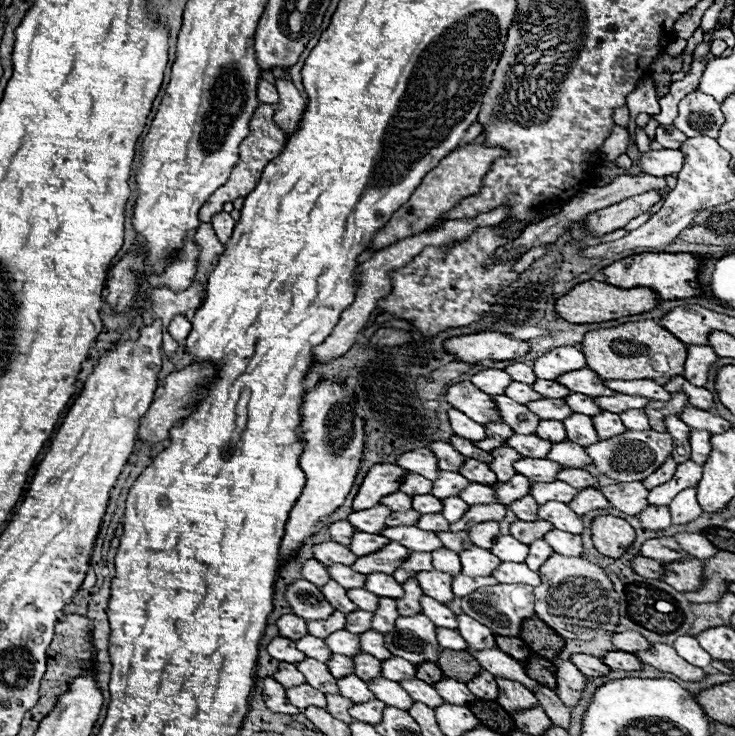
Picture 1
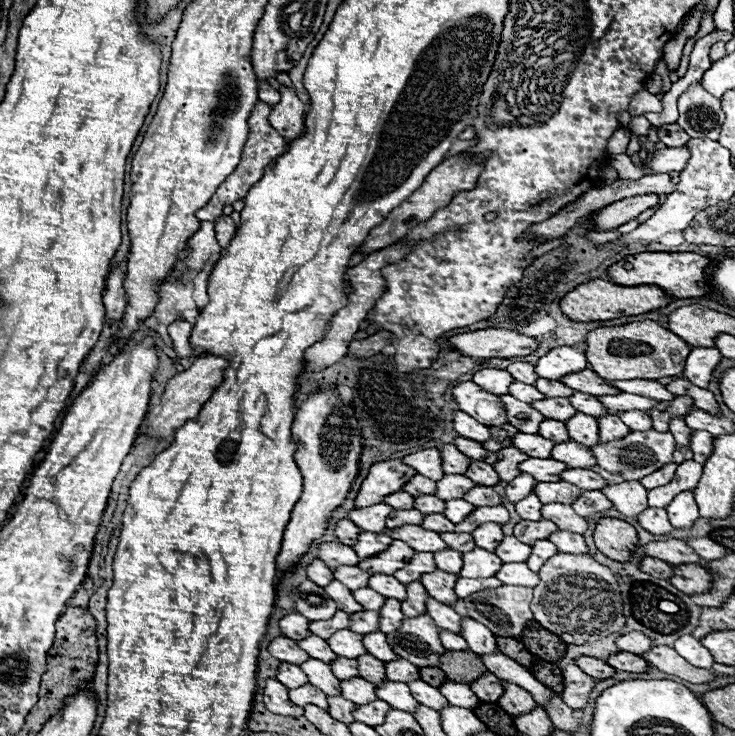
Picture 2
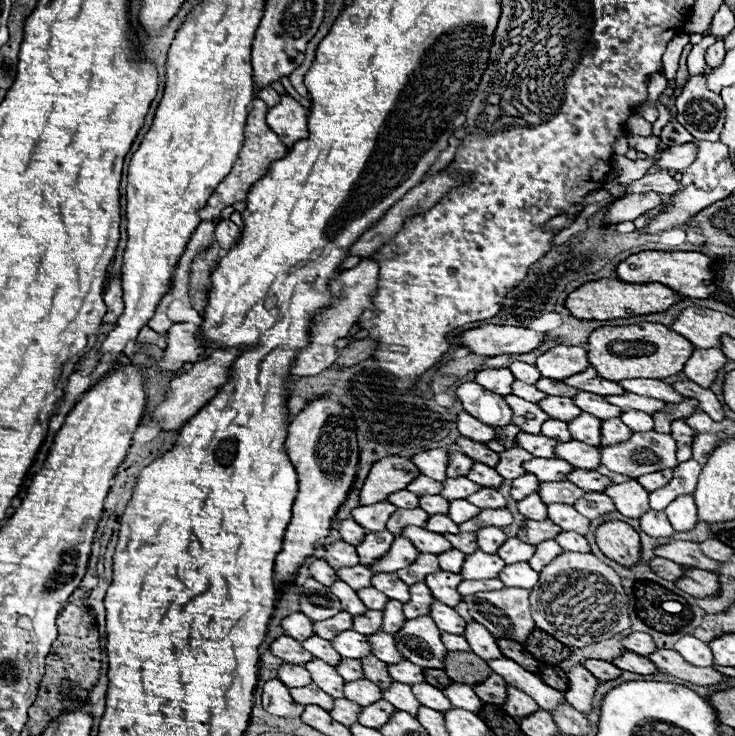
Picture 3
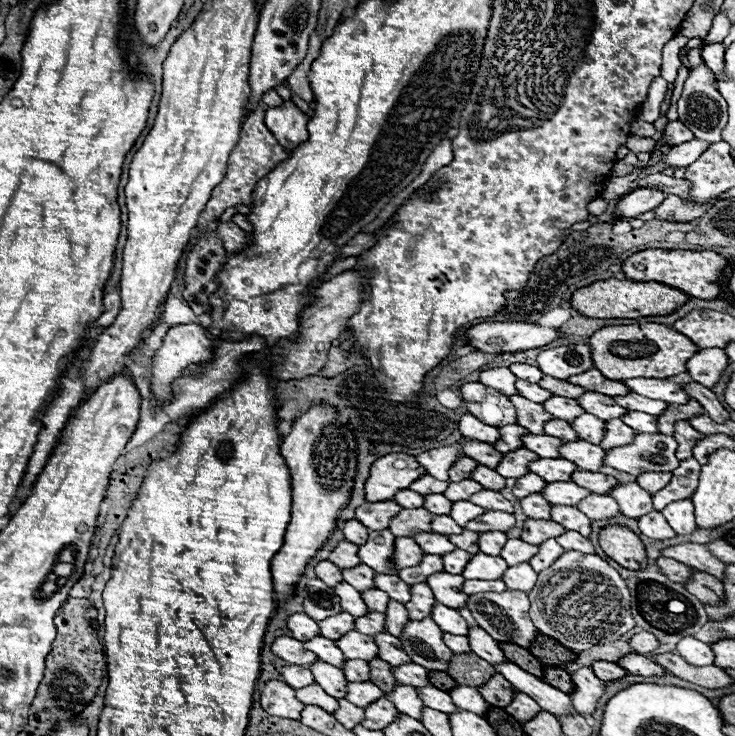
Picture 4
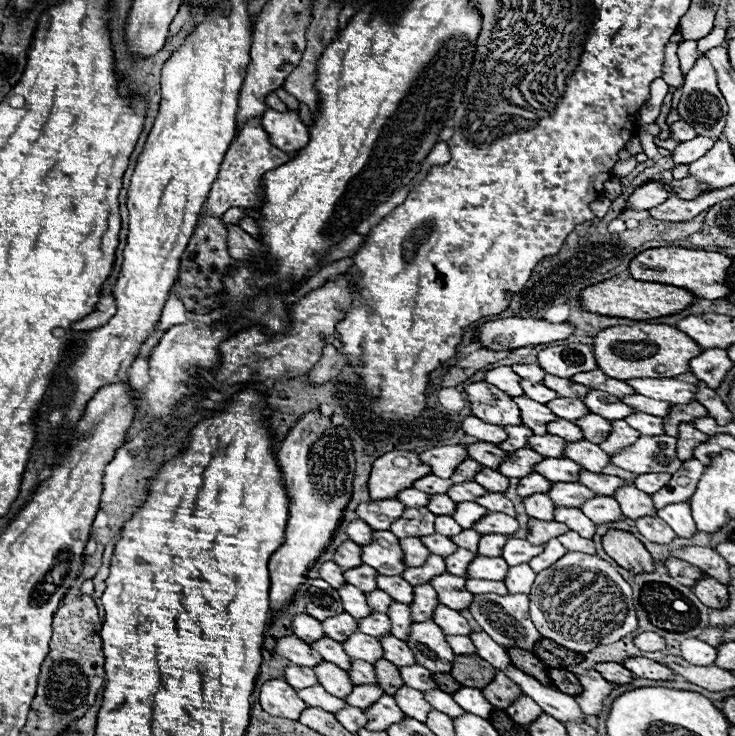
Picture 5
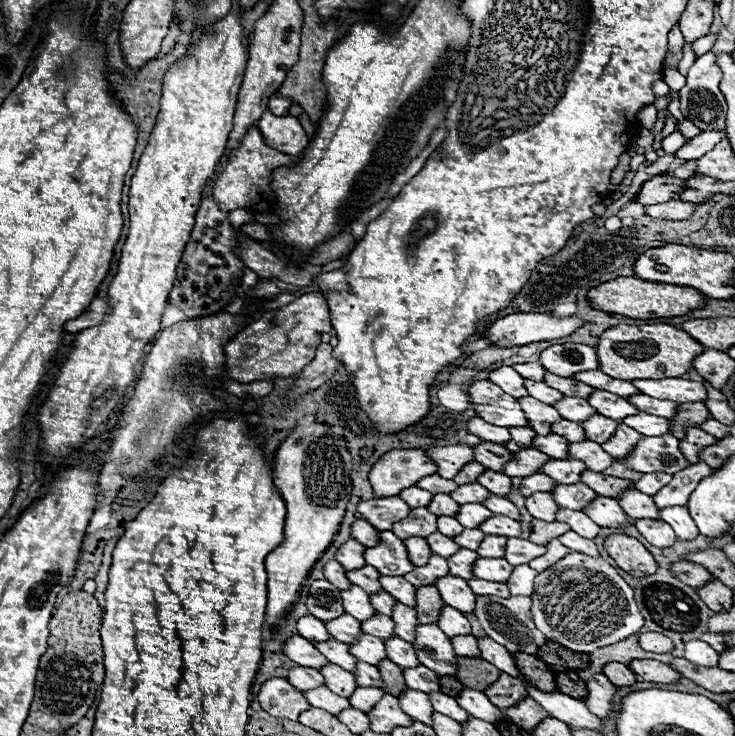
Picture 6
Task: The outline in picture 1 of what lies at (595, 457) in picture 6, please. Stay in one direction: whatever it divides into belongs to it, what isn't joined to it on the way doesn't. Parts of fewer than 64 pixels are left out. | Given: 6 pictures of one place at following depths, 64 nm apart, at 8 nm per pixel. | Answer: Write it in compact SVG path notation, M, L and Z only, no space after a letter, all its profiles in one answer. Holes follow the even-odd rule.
M556 442L550 452L548 458L562 464L562 466L576 466L576 468L584 468L586 464L590 464L592 460L588 458L588 454L584 454L584 448L576 446L574 442Z

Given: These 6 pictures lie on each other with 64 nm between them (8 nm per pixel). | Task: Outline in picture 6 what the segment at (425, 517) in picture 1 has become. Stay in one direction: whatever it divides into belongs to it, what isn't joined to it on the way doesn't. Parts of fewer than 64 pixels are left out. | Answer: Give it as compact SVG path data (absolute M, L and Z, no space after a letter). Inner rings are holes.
M438 516L438 532L446 534L446 536L458 536L464 530L464 526L460 526L460 522L456 522L454 516Z

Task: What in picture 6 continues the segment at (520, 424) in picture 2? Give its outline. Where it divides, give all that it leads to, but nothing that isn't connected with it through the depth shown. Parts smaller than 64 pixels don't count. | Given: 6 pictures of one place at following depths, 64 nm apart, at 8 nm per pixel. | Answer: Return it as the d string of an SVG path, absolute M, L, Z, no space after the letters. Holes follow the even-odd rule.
M518 398L524 416L528 418L528 426L538 434L538 436L546 436L548 434L548 426L552 426L552 422L560 420L560 414L556 414L556 410L552 410L552 406L544 406L544 402L536 402L534 398Z

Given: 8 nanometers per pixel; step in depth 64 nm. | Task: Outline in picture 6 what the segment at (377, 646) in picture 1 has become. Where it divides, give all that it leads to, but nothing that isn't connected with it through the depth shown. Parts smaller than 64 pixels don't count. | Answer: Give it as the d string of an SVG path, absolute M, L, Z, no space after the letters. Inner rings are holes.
M392 636L392 638L384 640L384 646L386 646L386 658L392 660L394 664L398 664L400 668L412 668L412 666L420 664L410 642L404 642L404 640Z

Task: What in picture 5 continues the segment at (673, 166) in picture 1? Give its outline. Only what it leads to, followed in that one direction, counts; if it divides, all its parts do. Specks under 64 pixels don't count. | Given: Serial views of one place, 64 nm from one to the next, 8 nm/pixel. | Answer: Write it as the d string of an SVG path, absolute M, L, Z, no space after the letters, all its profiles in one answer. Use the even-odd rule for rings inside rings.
M696 136L692 142L678 144L678 146L672 150L672 160L674 160L674 164L690 164L690 162L694 162L696 158L700 158L704 152L708 152L708 150L714 146L714 142L716 142L716 140L712 140L712 138Z

